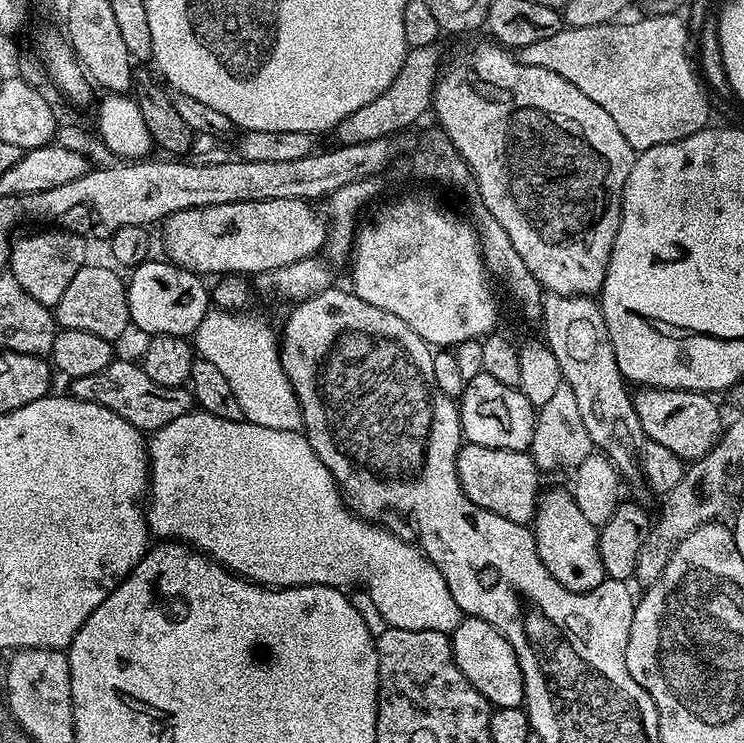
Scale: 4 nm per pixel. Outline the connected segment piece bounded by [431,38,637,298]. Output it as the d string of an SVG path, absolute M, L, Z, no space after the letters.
M483 38L477 44L468 44L452 61L447 61L446 67L440 73L440 79L436 82L436 89L432 91L431 111L436 112L436 120L439 131L448 137L458 150L460 157L468 163L468 168L472 172L474 188L477 188L478 199L494 214L502 230L510 237L510 242L514 242L514 250L518 250L518 255L522 262L534 274L534 278L540 283L541 289L557 296L588 296L595 297L602 285L610 254L614 246L614 238L618 234L618 222L620 221L620 199L624 197L624 187L632 173L632 167L637 158L637 153L622 138L622 130L618 130L618 125L598 102L586 98L578 86L573 86L571 82L566 82L566 78L558 78L550 70L542 70L538 66L524 64L511 51L505 50L491 39Z

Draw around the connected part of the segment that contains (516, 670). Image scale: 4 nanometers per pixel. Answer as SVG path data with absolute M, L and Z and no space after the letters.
M464 616L460 625L450 633L454 662L462 674L482 695L488 699L489 705L497 708L519 708L524 703L524 679L522 666L516 657L514 646L490 622L482 622L482 618Z

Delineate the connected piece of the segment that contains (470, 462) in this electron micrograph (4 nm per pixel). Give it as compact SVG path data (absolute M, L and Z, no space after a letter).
M465 443L456 456L456 473L466 498L482 510L490 510L510 522L528 524L536 515L536 501L542 495L542 472L528 452L487 448Z

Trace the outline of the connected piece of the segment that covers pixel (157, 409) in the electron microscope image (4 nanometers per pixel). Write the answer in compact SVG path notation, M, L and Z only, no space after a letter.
M113 358L106 370L98 370L98 374L86 374L86 378L72 380L71 395L86 402L98 402L106 406L106 410L114 410L118 418L126 418L141 433L151 434L174 422L174 418L182 418L182 414L193 411L192 393L187 387L171 388L158 386L144 373L139 363Z

